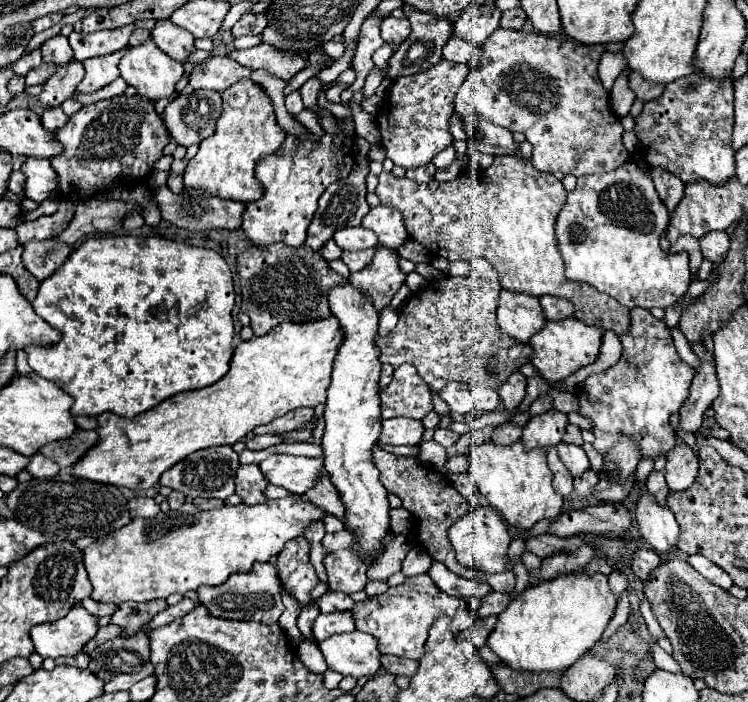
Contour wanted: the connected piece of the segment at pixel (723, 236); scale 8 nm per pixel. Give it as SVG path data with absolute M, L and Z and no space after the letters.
M710 232L700 240L702 256L712 264L720 264L726 258L728 248L730 248L730 238L726 232Z

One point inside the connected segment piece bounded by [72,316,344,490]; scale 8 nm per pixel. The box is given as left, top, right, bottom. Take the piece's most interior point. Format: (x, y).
(288, 368)

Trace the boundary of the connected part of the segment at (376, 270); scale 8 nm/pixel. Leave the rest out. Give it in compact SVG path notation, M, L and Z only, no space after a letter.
M382 244L376 246L376 256L370 266L350 274L350 284L366 292L374 300L374 308L380 312L390 304L394 294L406 282L406 274L398 266L398 254Z

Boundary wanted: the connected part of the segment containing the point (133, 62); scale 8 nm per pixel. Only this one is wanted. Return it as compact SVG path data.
M152 36L128 52L120 60L122 78L148 100L172 96L178 80L184 74L184 66L166 56L152 40Z

